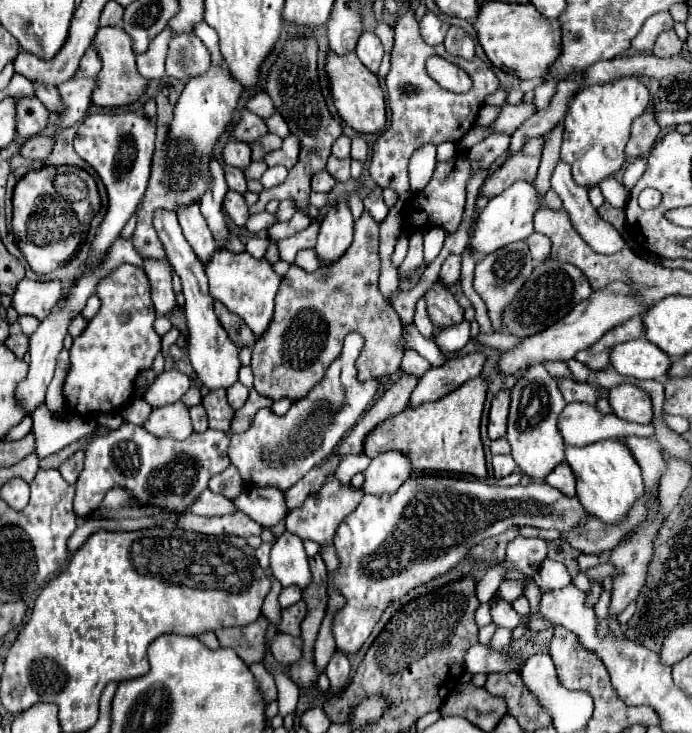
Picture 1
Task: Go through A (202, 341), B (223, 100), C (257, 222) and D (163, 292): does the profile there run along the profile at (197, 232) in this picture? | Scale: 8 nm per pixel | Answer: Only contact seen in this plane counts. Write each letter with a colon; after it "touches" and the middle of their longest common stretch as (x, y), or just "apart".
A: touches (187, 240)
B: touches (185, 204)
C: apart
D: apart

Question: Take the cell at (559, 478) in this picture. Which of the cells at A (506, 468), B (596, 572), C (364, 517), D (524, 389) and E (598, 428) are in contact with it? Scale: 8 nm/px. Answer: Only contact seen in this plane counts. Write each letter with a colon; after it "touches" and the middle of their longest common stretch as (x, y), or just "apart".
A: apart
B: apart
C: touches (559, 490)
D: touches (553, 468)
E: apart

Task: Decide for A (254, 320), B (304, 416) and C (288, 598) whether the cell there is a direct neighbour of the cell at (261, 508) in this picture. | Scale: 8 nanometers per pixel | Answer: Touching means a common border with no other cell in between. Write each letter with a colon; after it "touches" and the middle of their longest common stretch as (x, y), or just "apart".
A: apart
B: touches (266, 486)
C: apart

